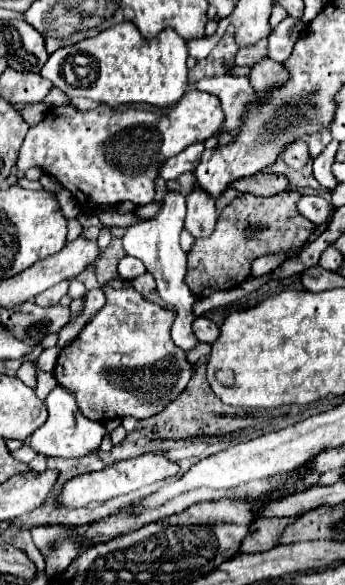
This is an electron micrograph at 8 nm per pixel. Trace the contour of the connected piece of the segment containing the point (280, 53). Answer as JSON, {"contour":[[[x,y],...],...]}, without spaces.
{"contour":[[[285,18],[277,28],[275,32],[271,32],[269,36],[269,58],[277,60],[277,62],[285,62],[291,52],[293,52],[293,42],[289,38],[289,30],[297,24],[297,22],[305,22],[303,20],[295,20],[295,18]]]}

